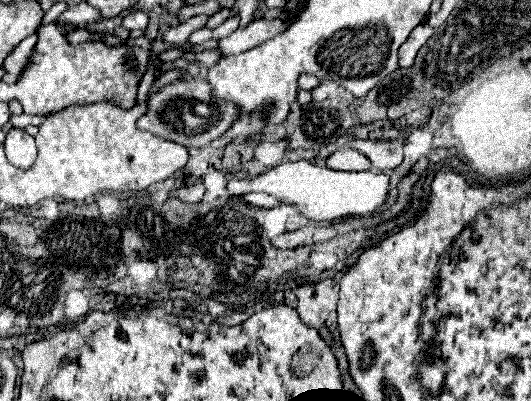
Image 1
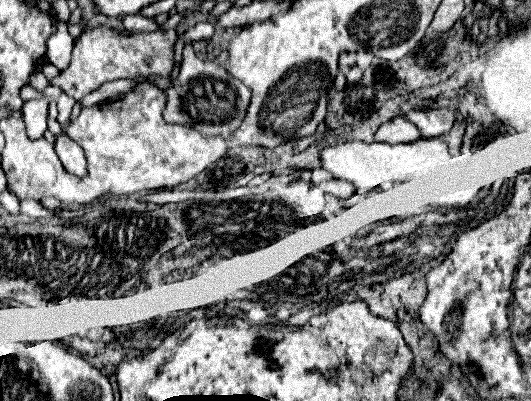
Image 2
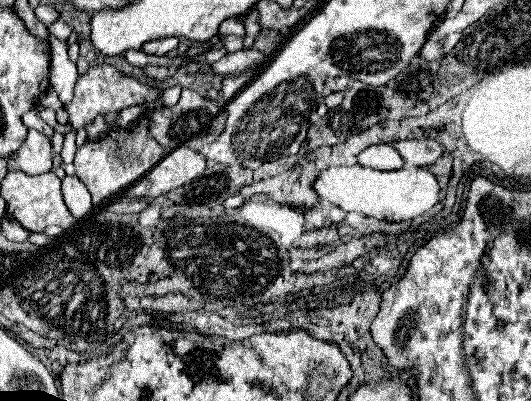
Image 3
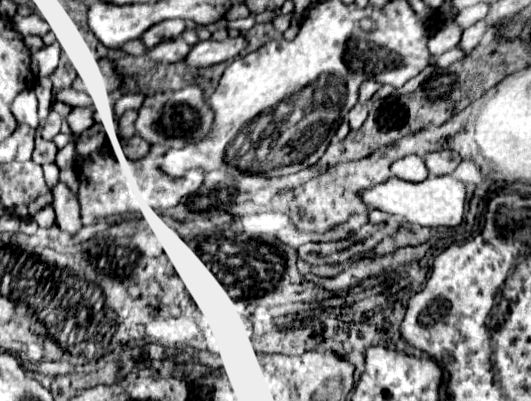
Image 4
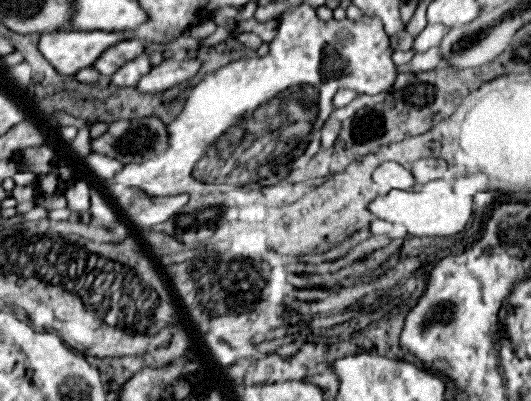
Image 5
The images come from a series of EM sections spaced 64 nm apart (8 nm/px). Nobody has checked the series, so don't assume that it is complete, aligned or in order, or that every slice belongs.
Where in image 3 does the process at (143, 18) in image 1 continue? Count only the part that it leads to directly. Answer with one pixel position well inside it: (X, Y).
(163, 48)

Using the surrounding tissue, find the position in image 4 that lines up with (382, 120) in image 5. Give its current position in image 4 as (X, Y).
(405, 111)

